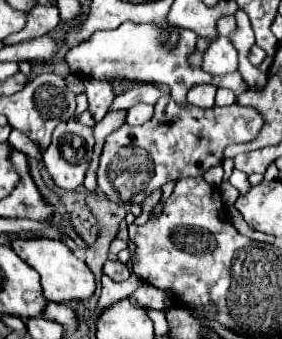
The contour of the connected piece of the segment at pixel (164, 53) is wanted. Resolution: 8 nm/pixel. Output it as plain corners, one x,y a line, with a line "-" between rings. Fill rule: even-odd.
122,23
114,31
96,31
88,41
72,47
66,55
66,63
74,75
90,77
98,81
160,81
170,87
170,95
178,99
178,103
186,101
186,93
200,83
210,83
216,87
226,87
240,95
246,91
246,83
238,71
228,75
210,75
200,69
190,67
188,57
196,49
196,35
180,35
174,49
164,47
164,35
154,23

